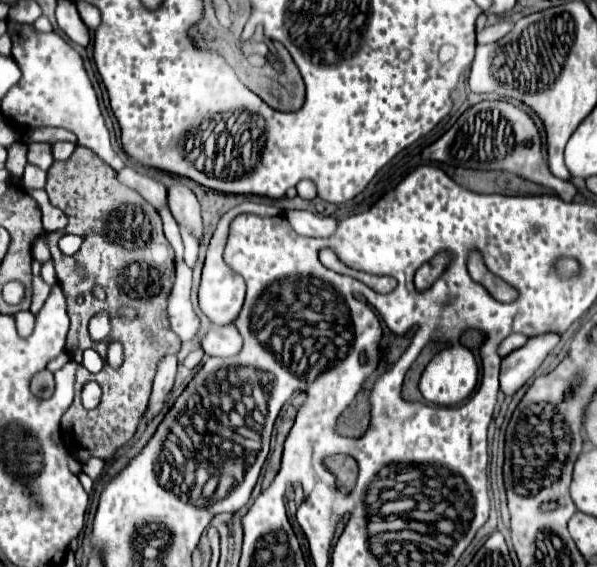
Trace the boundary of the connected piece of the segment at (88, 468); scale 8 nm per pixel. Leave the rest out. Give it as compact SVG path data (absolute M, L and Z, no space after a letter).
M89 458L89 460L83 464L83 472L85 472L91 480L95 480L95 478L101 474L103 466L105 466L103 460L99 460L99 458Z

